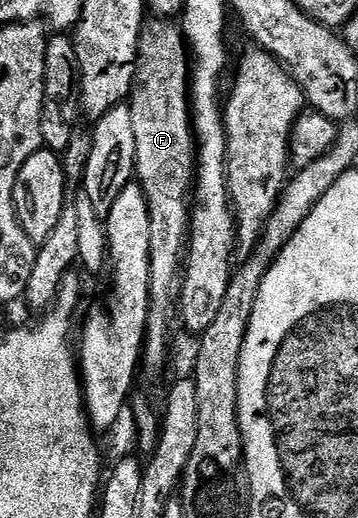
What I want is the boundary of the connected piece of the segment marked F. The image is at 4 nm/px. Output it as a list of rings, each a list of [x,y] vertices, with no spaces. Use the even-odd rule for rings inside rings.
[[[170,20],[147,21],[138,41],[138,58],[128,105],[132,114],[132,133],[136,136],[136,182],[142,187],[148,204],[150,311],[140,364],[150,372],[160,371],[166,362],[170,313],[176,310],[176,299],[180,294],[180,267],[188,246],[192,187],[196,177],[196,143],[188,103],[191,69],[181,29]]]

